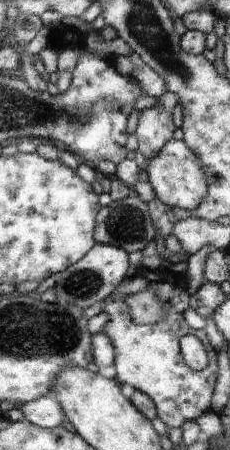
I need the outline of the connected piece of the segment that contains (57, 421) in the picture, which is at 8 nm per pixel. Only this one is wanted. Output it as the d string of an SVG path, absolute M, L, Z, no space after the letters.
M50 394L29 401L20 411L31 424L45 429L59 427L65 419L61 405Z

